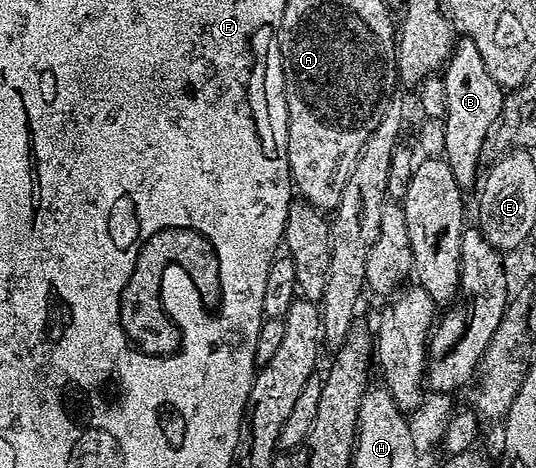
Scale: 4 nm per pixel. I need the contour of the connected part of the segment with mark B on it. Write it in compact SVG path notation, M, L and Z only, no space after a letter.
M461 37L456 40L453 54L443 68L443 89L445 90L445 125L444 140L446 142L444 160L451 173L455 173L455 181L462 189L469 189L479 179L479 159L485 138L490 138L496 128L503 109L506 92L497 84L495 77L487 73L487 65L483 65L483 57L479 57L479 49L475 49L475 41Z

